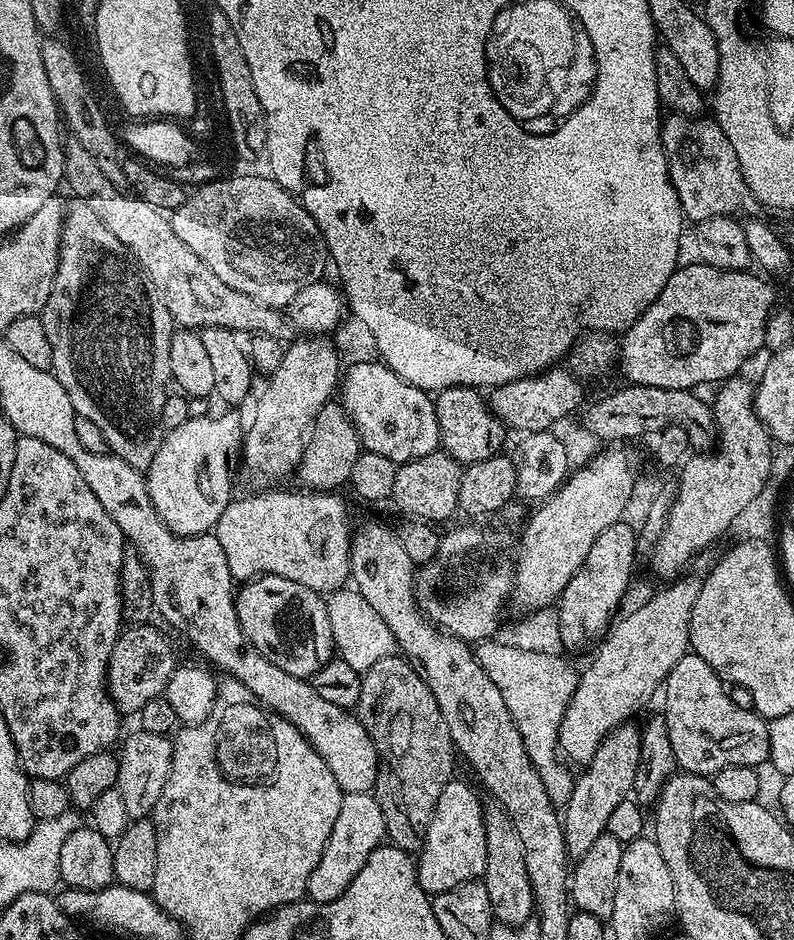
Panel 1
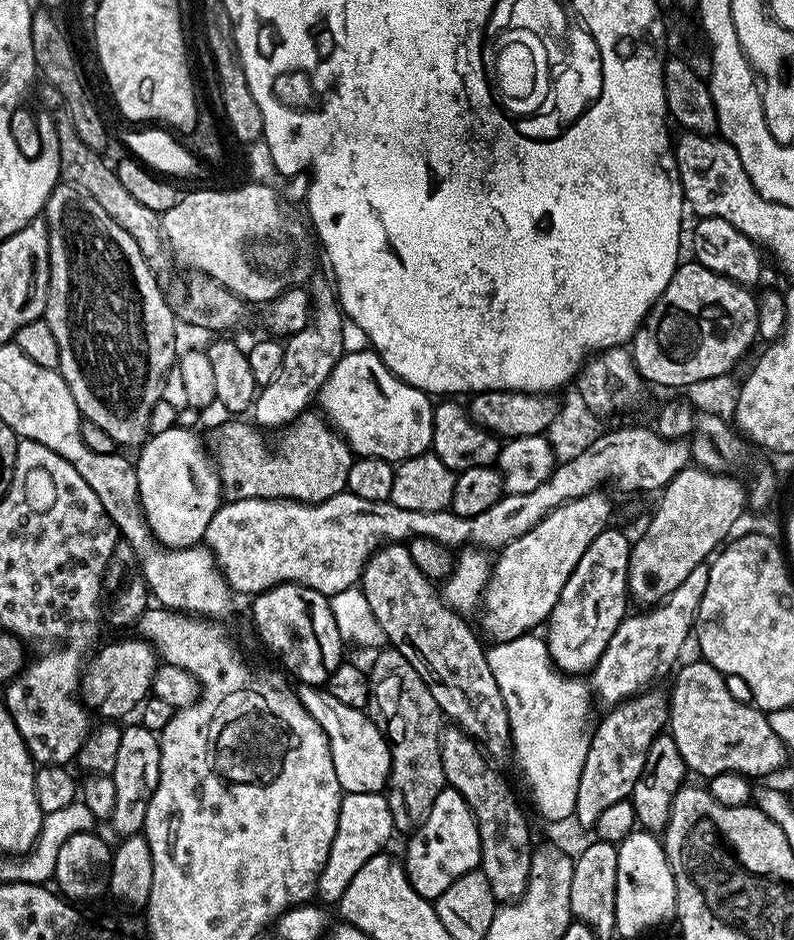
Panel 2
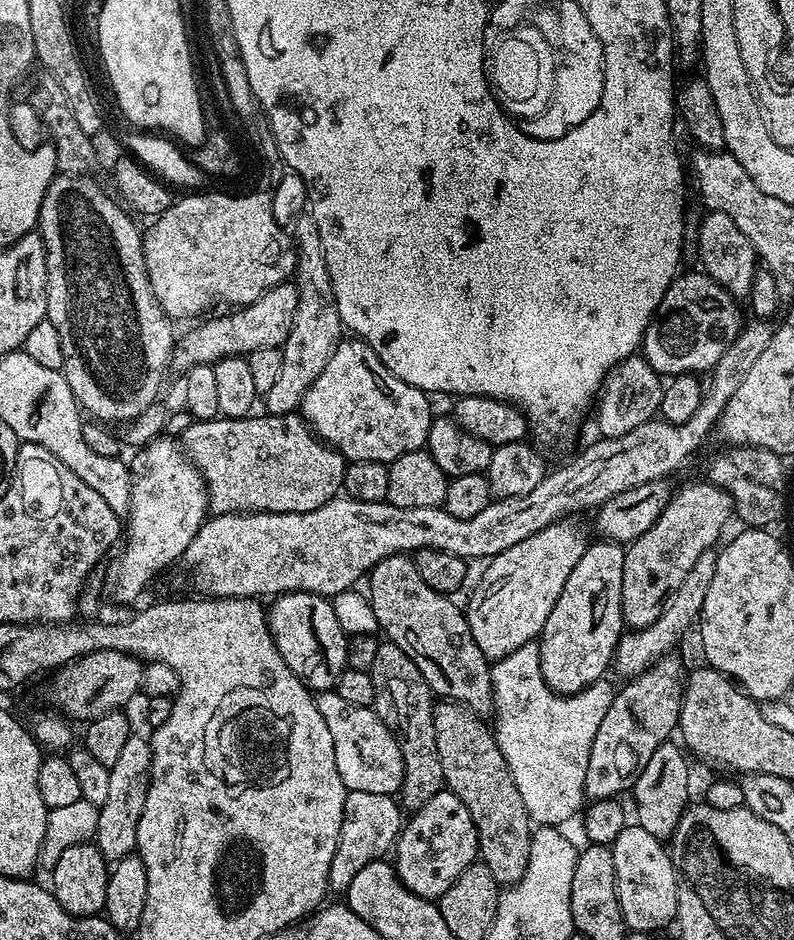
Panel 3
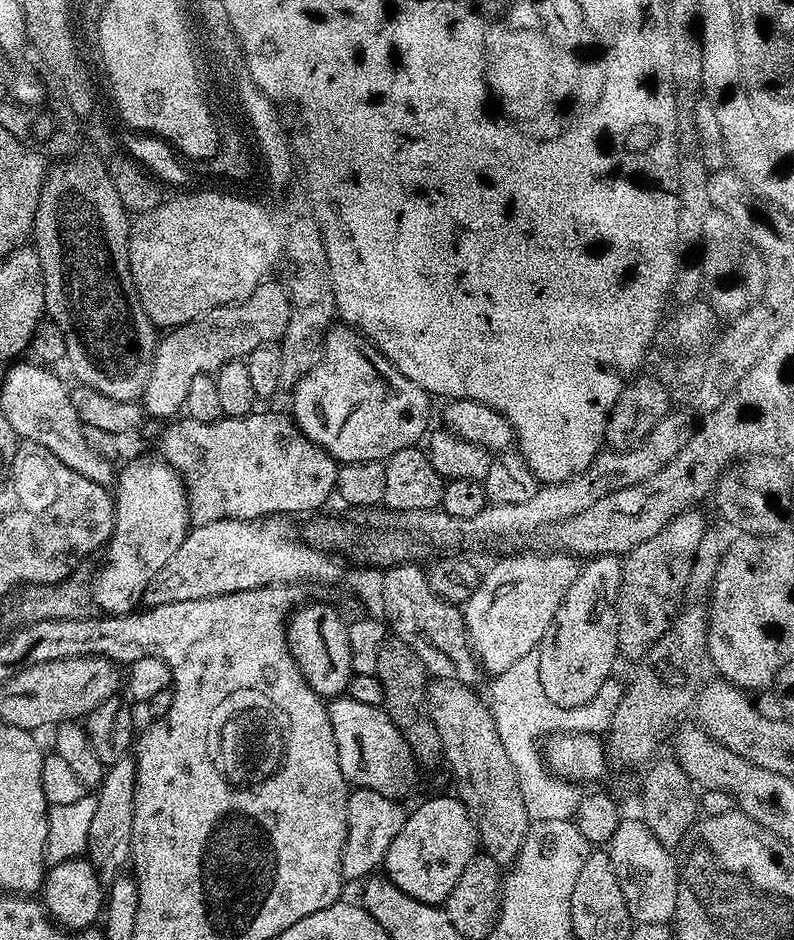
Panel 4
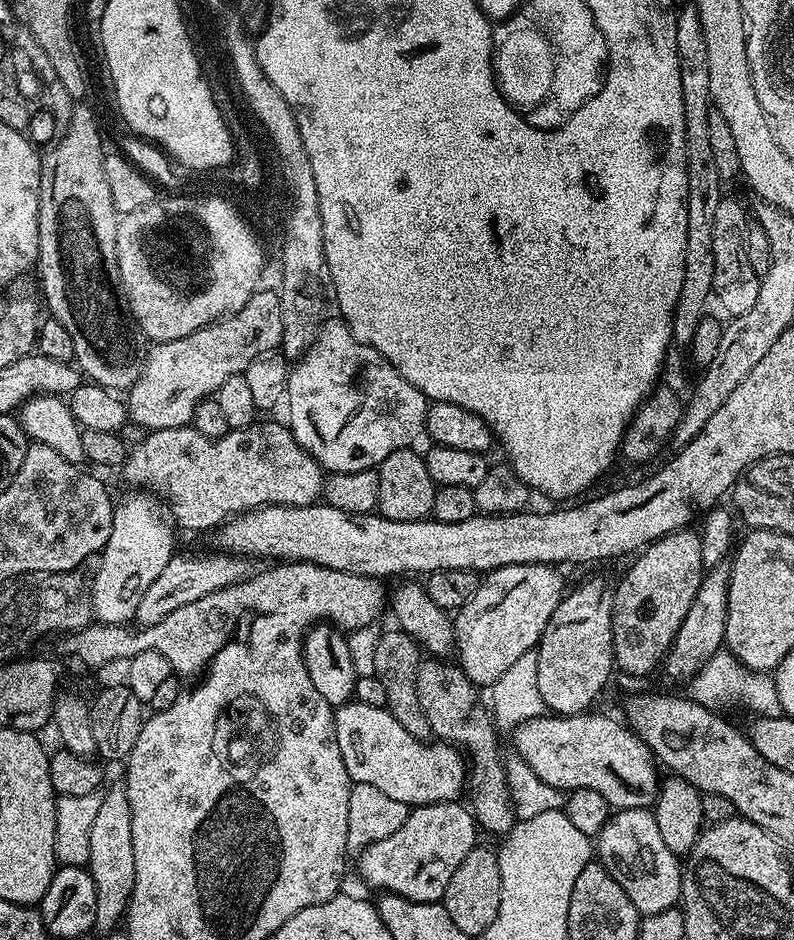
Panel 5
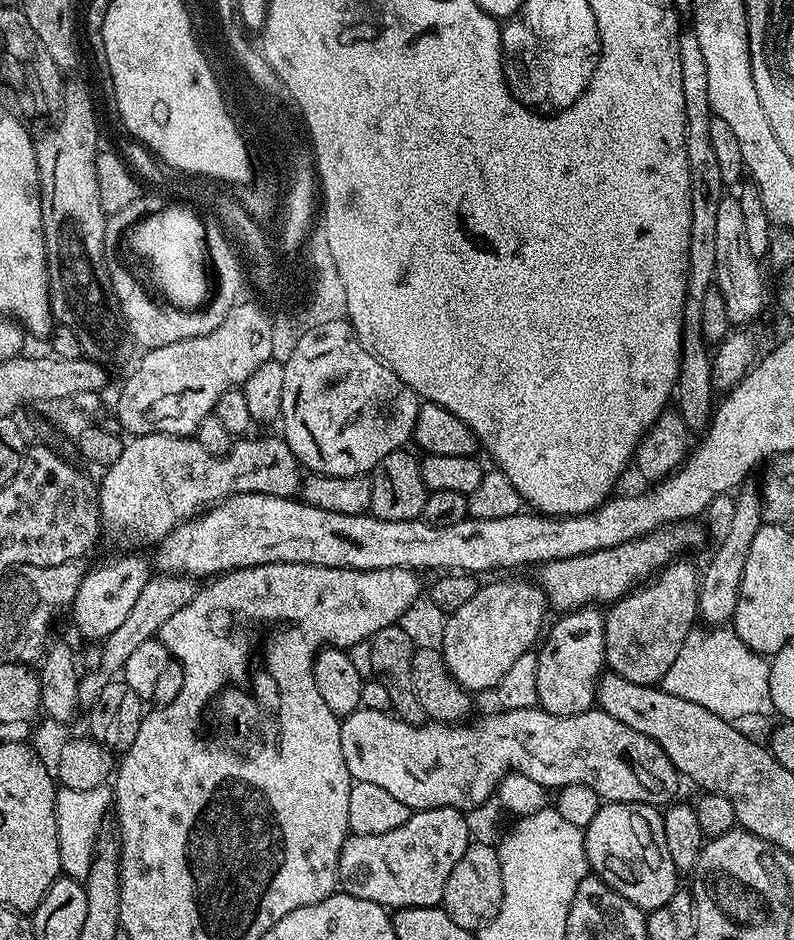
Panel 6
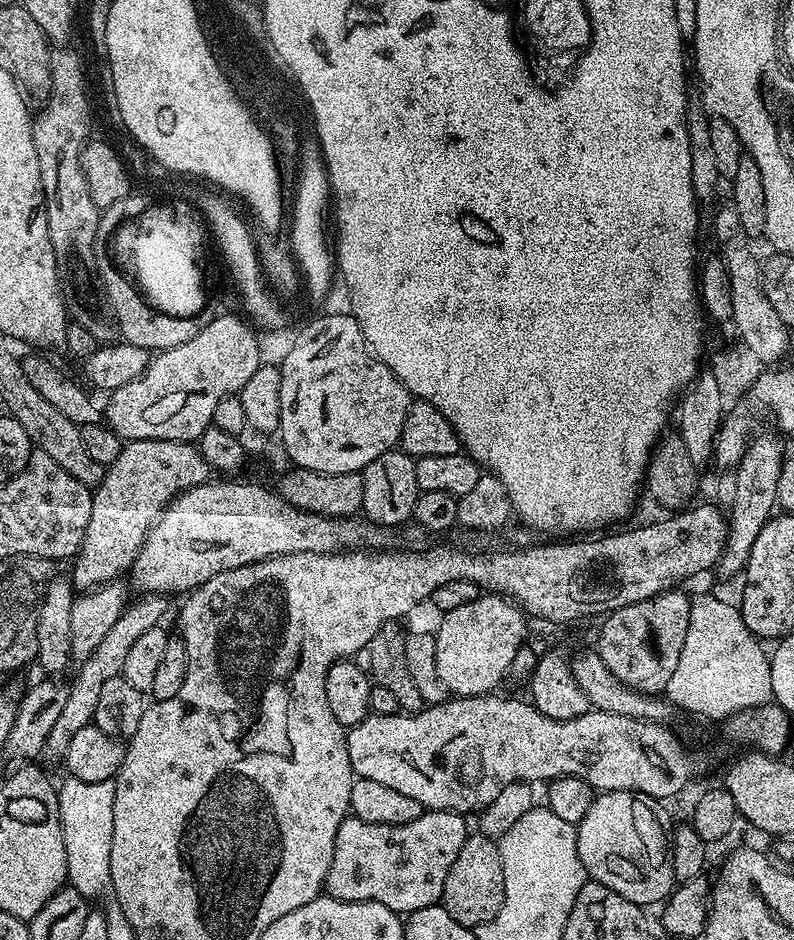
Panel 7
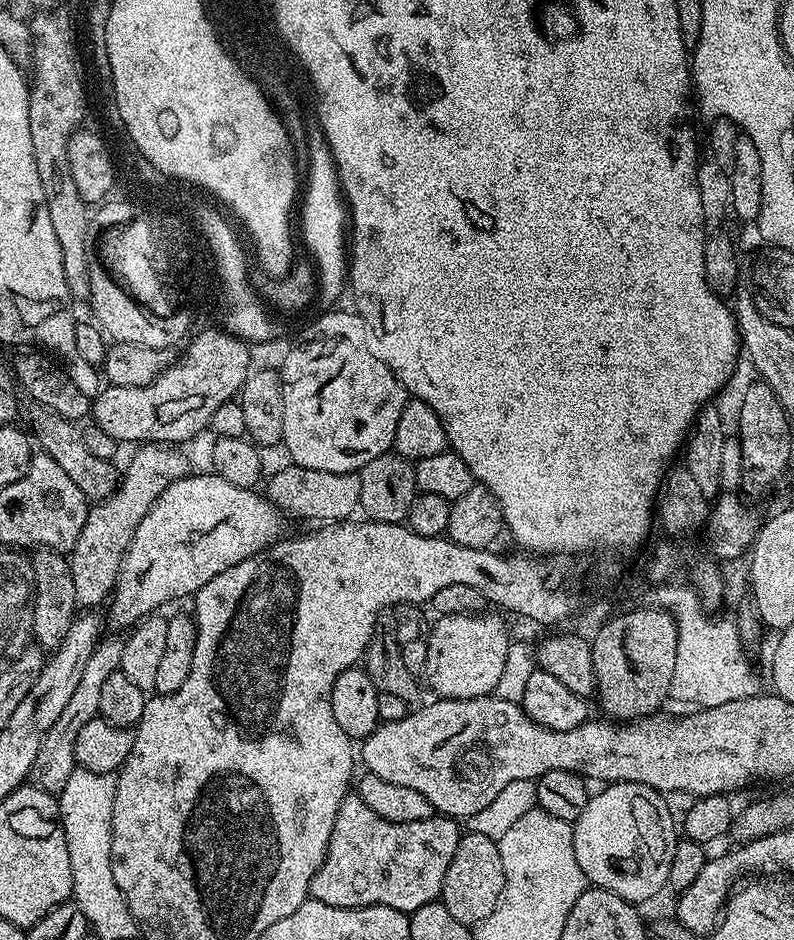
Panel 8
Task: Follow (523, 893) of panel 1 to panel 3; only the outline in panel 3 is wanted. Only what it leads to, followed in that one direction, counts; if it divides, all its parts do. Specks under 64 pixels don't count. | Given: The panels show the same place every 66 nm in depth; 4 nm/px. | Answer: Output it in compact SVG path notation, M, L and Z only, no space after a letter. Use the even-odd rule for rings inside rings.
M455 702L437 703L432 713L434 714L434 738L438 738L438 758L442 758L444 782L447 791L462 798L466 810L470 810L470 818L474 818L476 837L480 843L479 859L488 867L490 874L494 874L497 884L501 886L517 884L522 874L526 874L526 862L530 858L534 824L528 817L518 787L507 768L506 758L499 750L493 729L489 725L487 728L484 725L485 721L476 713Z

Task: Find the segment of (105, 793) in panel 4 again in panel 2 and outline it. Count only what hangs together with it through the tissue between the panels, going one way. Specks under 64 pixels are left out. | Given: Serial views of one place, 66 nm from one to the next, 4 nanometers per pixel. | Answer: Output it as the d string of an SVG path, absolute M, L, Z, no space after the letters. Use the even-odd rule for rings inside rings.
M133 722L120 733L118 758L114 762L111 778L114 782L114 810L110 825L117 832L117 837L137 835L146 822L146 806L158 790L160 773L160 737L155 732L146 730L143 724Z

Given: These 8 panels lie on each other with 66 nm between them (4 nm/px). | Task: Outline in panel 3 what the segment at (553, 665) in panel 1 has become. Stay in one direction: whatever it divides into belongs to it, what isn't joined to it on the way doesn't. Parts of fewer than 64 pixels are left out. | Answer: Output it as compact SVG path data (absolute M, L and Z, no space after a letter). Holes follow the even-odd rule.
M532 641L514 650L506 658L495 661L492 669L493 713L496 716L494 735L499 750L506 758L507 768L514 778L522 797L528 817L539 827L561 827L583 811L586 804L584 794L586 766L589 764L590 746L610 710L616 693L608 678L601 678L574 695L562 695L553 691L542 678L540 646Z

